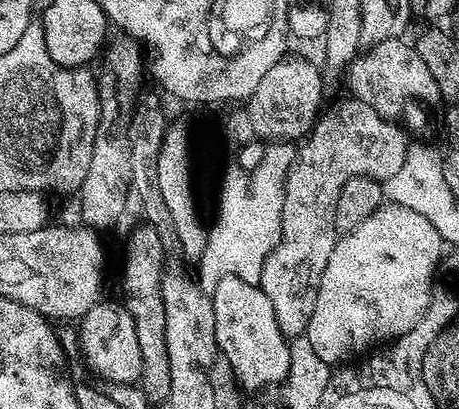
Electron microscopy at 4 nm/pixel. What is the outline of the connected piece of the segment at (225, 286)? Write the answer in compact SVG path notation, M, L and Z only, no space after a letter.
M223 276L210 292L214 306L214 334L219 355L230 362L230 366L237 372L237 377L243 385L250 388L264 388L267 384L279 385L286 379L290 370L290 344L280 333L276 322L274 306L270 298L260 288L259 283L243 280L237 276Z

